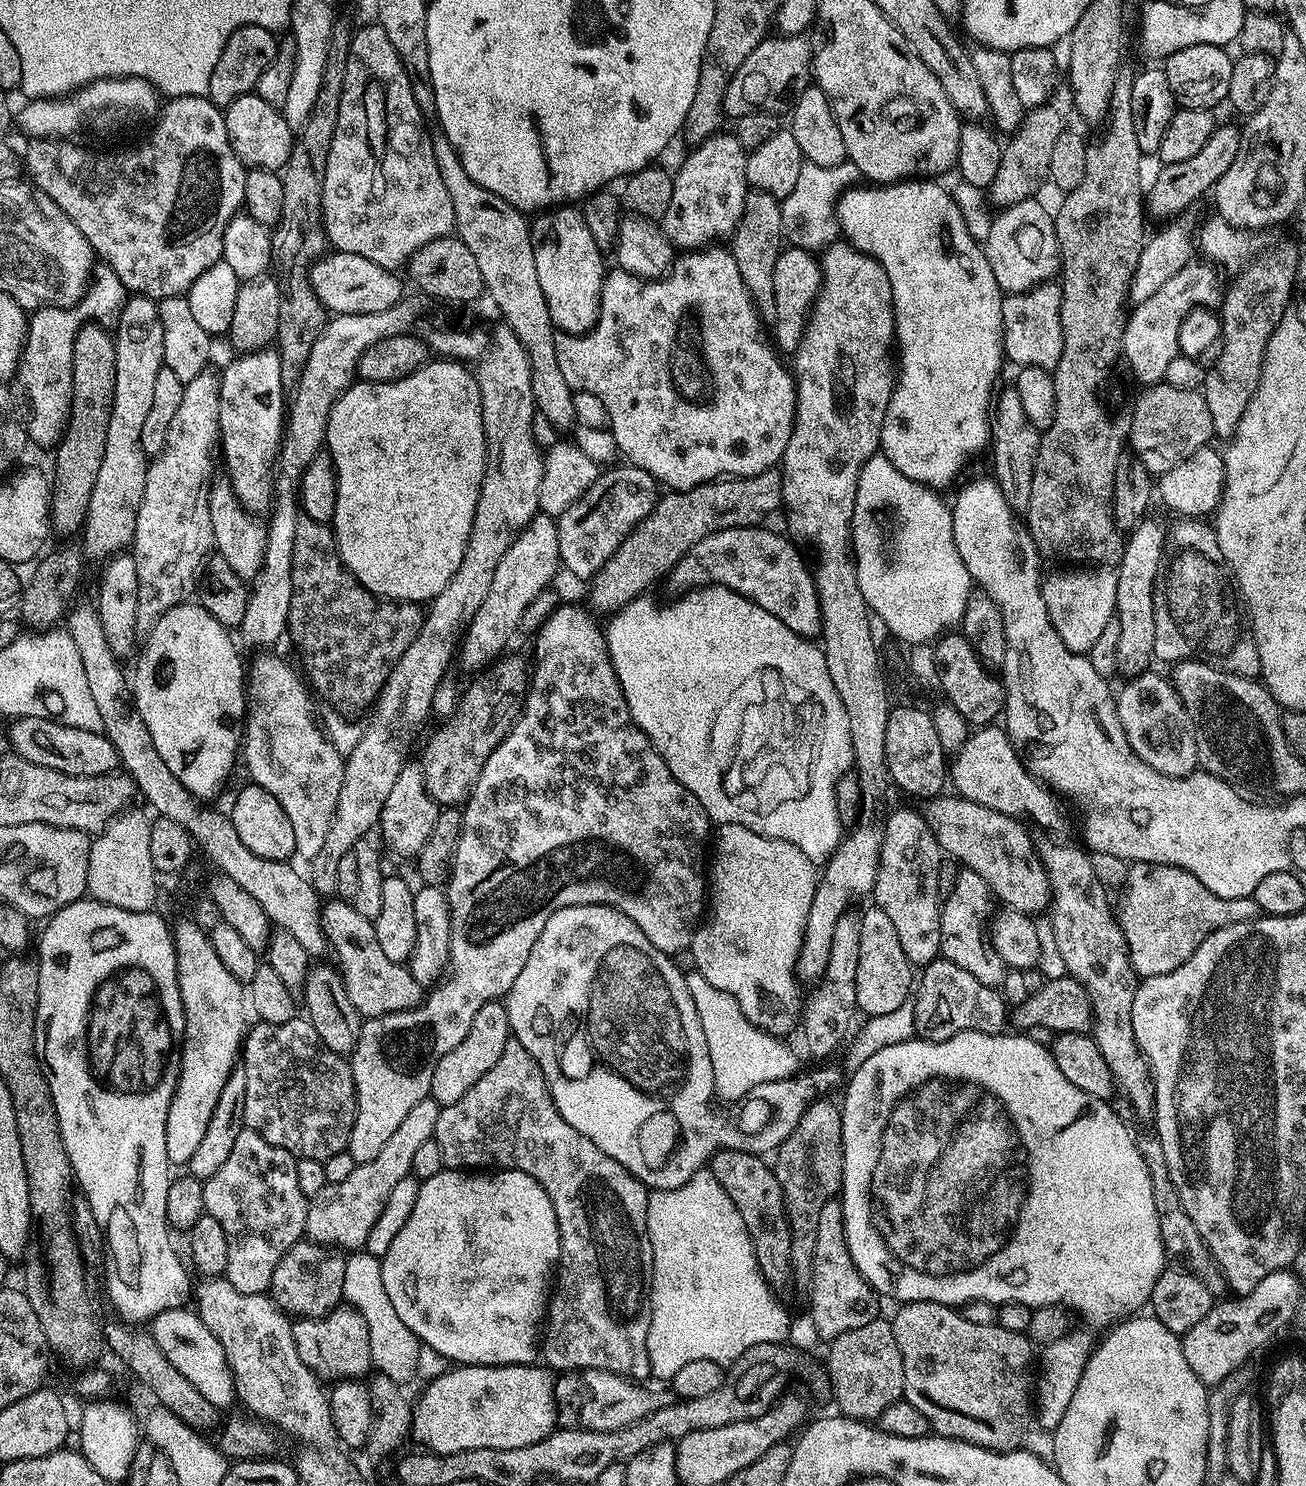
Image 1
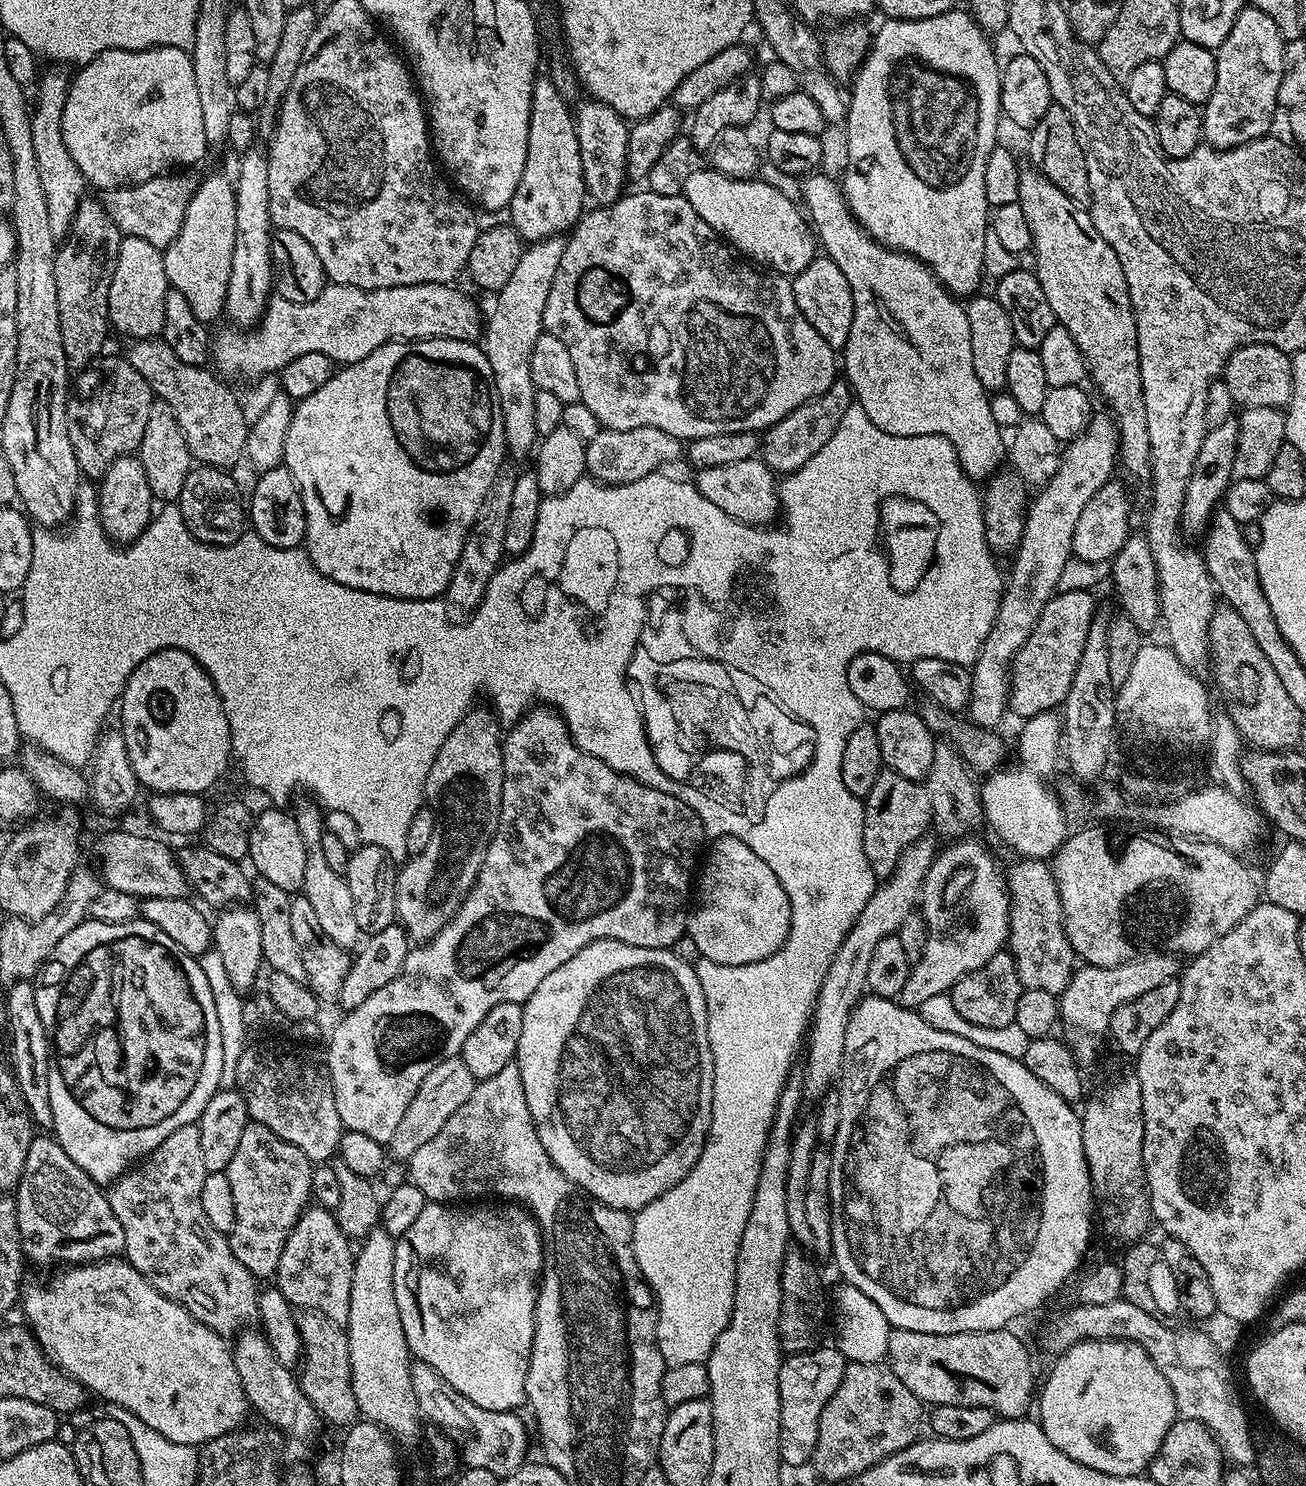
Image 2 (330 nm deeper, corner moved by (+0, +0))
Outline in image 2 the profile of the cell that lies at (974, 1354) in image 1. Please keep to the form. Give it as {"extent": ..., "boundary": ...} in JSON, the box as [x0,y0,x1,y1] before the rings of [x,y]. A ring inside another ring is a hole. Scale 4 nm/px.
{"extent":[886,1327,1034,1420],"boundary":[[[1007,1327],[998,1330],[986,1330],[985,1332],[959,1332],[958,1334],[922,1334],[918,1330],[902,1330],[901,1328],[892,1328],[889,1334],[889,1346],[886,1362],[898,1374],[902,1386],[910,1390],[925,1405],[935,1406],[982,1406],[986,1410],[995,1412],[997,1417],[1005,1420],[1018,1420],[1028,1415],[1028,1407],[1034,1399],[1034,1388],[1032,1392],[1032,1360],[1028,1357],[1028,1348],[1015,1336],[1014,1333],[1008,1332]]]}

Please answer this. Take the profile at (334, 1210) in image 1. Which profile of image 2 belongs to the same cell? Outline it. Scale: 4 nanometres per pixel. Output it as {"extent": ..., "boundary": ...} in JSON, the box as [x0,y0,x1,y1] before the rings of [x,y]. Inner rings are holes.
{"extent":[390,1056,477,1162],"boundary":[[[459,1056],[446,1062],[438,1062],[438,1066],[434,1066],[434,1070],[426,1074],[426,1078],[422,1078],[418,1094],[410,1098],[410,1106],[406,1106],[406,1114],[402,1114],[402,1122],[398,1122],[398,1127],[394,1130],[394,1138],[390,1145],[391,1159],[407,1162],[414,1150],[418,1150],[418,1146],[430,1142],[430,1138],[434,1138],[434,1134],[438,1134],[438,1130],[446,1126],[446,1118],[450,1118],[450,1114],[454,1114],[458,1106],[463,1106],[470,1094],[474,1094],[477,1083],[474,1074],[470,1074],[466,1062]]]}

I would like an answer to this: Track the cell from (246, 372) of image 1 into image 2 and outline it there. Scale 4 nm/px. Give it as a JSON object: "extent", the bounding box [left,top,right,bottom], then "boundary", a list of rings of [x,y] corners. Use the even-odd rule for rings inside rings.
{"extent":[224,146,274,326],"boundary":[[[253,146],[239,157],[240,165],[234,175],[236,205],[234,206],[234,258],[230,258],[230,286],[226,290],[224,311],[227,319],[232,319],[236,326],[252,326],[263,316],[274,292],[272,282],[272,233],[274,225],[270,218],[270,174],[268,157],[259,147]]]}

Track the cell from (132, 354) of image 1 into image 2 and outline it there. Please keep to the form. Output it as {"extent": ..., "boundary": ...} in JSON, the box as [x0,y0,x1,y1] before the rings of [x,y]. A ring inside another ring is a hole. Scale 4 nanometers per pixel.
{"extent":[108,236,169,340],"boundary":[[[124,236],[120,241],[118,262],[114,266],[114,278],[110,282],[108,318],[111,327],[137,340],[159,337],[164,330],[166,294],[169,290],[163,251],[143,238]]]}

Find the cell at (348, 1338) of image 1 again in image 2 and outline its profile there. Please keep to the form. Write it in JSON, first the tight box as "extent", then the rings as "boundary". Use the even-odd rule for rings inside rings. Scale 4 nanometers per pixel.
{"extent":[274,1206,354,1325],"boundary":[[[319,1206],[305,1208],[290,1238],[286,1238],[286,1246],[282,1246],[274,1287],[292,1303],[293,1309],[317,1312],[330,1322],[347,1325],[350,1278],[354,1278],[354,1248],[348,1244],[351,1244],[349,1237],[345,1236],[329,1209]]]}

